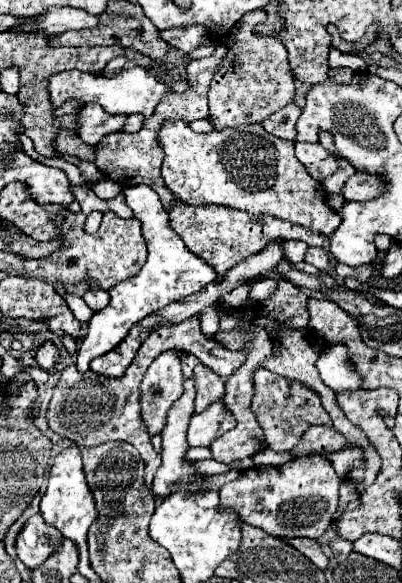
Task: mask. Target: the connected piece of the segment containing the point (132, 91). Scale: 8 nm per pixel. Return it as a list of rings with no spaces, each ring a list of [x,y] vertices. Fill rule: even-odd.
[[[142,66],[122,70],[122,72],[118,72],[118,74],[110,76],[110,78],[80,72],[80,70],[66,70],[66,72],[50,76],[48,82],[50,82],[50,94],[52,94],[54,106],[60,106],[68,98],[80,98],[86,104],[88,102],[98,102],[110,114],[136,114],[138,112],[138,114],[144,114],[146,118],[150,118],[154,114],[156,106],[162,102],[164,96],[174,94],[174,92],[184,94],[184,92],[190,90],[188,80],[178,80],[178,82],[166,84],[166,82],[158,80],[154,74],[150,74],[146,68],[142,68]]]

